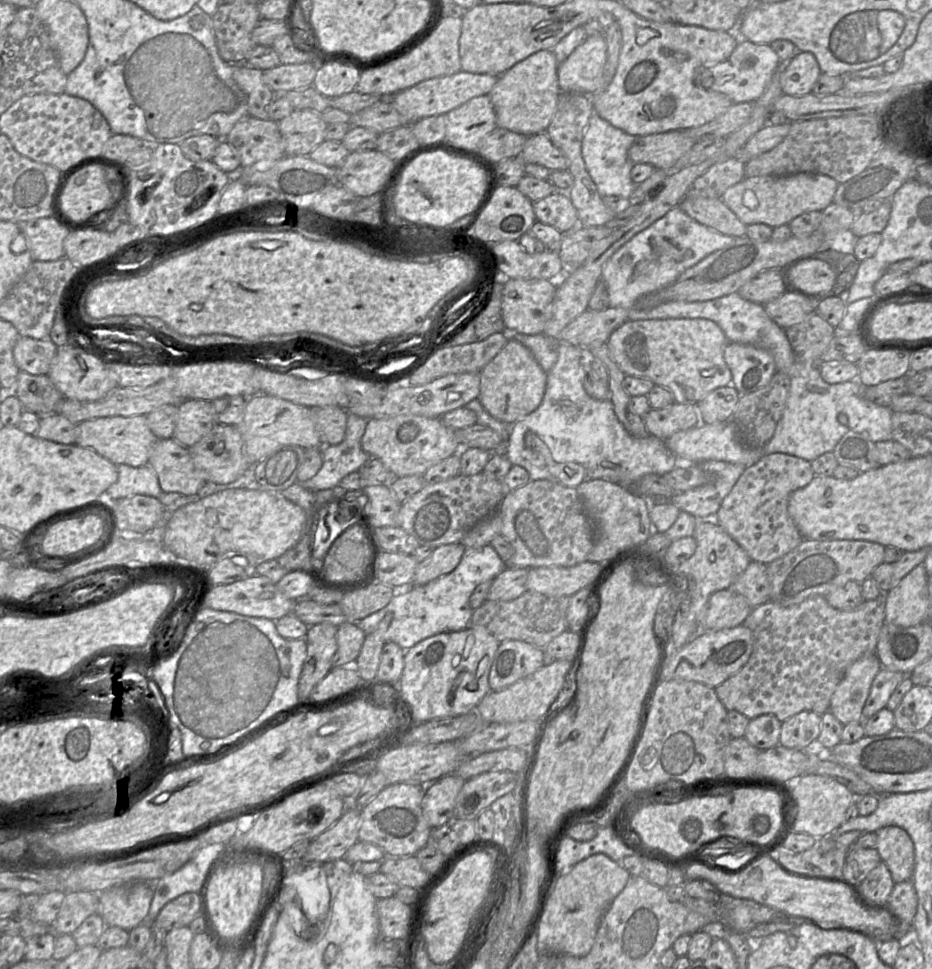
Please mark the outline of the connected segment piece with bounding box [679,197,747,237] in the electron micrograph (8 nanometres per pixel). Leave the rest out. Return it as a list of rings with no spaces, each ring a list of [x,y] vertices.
[[[686,198],[679,207],[697,222],[733,237],[746,235],[746,225],[742,223],[721,198]]]

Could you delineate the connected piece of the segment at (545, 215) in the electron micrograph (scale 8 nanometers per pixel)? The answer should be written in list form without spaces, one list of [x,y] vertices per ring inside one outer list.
[[[552,193],[533,202],[533,211],[537,221],[548,224],[561,233],[568,233],[579,224],[577,211],[564,193]]]

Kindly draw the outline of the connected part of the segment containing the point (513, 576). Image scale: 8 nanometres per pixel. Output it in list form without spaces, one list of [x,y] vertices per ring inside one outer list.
[[[505,568],[492,580],[487,600],[510,601],[527,592],[528,570],[526,568]]]

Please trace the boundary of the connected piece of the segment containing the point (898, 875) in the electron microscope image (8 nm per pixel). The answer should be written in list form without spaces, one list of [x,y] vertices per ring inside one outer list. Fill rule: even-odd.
[[[886,826],[876,831],[878,851],[888,867],[894,883],[912,880],[914,871],[914,846],[905,830]]]

